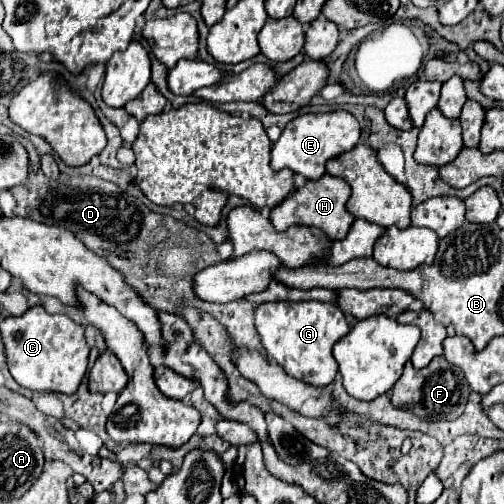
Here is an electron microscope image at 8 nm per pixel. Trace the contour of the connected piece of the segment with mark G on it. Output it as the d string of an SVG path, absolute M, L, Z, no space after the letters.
M264 302L256 306L256 330L268 352L268 358L280 364L290 376L312 384L328 386L338 372L332 346L350 328L338 304L324 302Z

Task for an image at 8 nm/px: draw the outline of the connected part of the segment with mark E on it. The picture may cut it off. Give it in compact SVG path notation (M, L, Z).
M334 110L326 114L302 114L286 124L280 138L272 144L272 170L290 168L296 174L302 174L304 178L316 180L324 174L324 164L330 158L336 158L338 154L352 150L358 144L360 138L360 126L358 120L346 110Z

